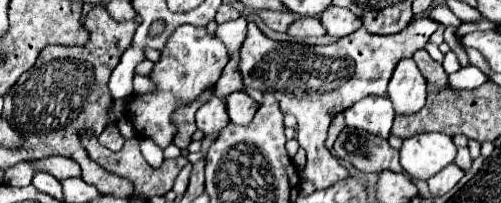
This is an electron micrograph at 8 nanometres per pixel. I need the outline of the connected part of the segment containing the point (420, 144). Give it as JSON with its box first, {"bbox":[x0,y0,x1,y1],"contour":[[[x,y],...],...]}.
{"bbox":[400,133,456,179],"contour":[[[420,133],[404,141],[400,163],[410,177],[430,179],[456,157],[456,145],[446,133]]]}

